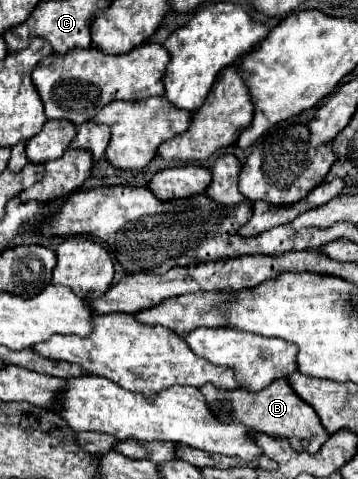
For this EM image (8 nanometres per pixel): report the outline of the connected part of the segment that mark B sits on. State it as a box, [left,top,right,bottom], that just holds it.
[199,378,329,452]

